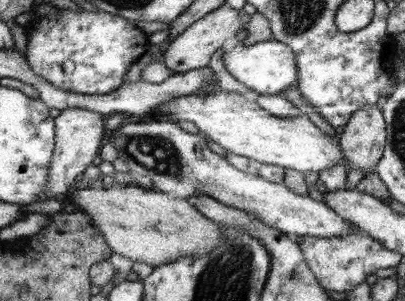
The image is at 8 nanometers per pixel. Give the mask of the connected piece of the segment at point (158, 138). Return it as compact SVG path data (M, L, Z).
M170 120L125 123L107 136L107 141L115 146L118 157L127 163L130 171L149 177L152 189L175 199L188 200L196 193L209 195L229 207L255 213L259 221L288 236L335 237L354 228L350 221L345 221L325 203L299 195L283 183L267 181L237 169L225 156L213 152L205 139L205 134L185 132L177 122Z

